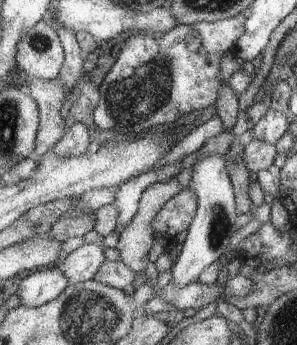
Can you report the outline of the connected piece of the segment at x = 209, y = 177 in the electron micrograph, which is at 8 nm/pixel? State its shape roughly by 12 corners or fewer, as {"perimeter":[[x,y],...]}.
{"perimeter":[[203,156],[173,285],[196,283],[237,230],[227,158]]}

